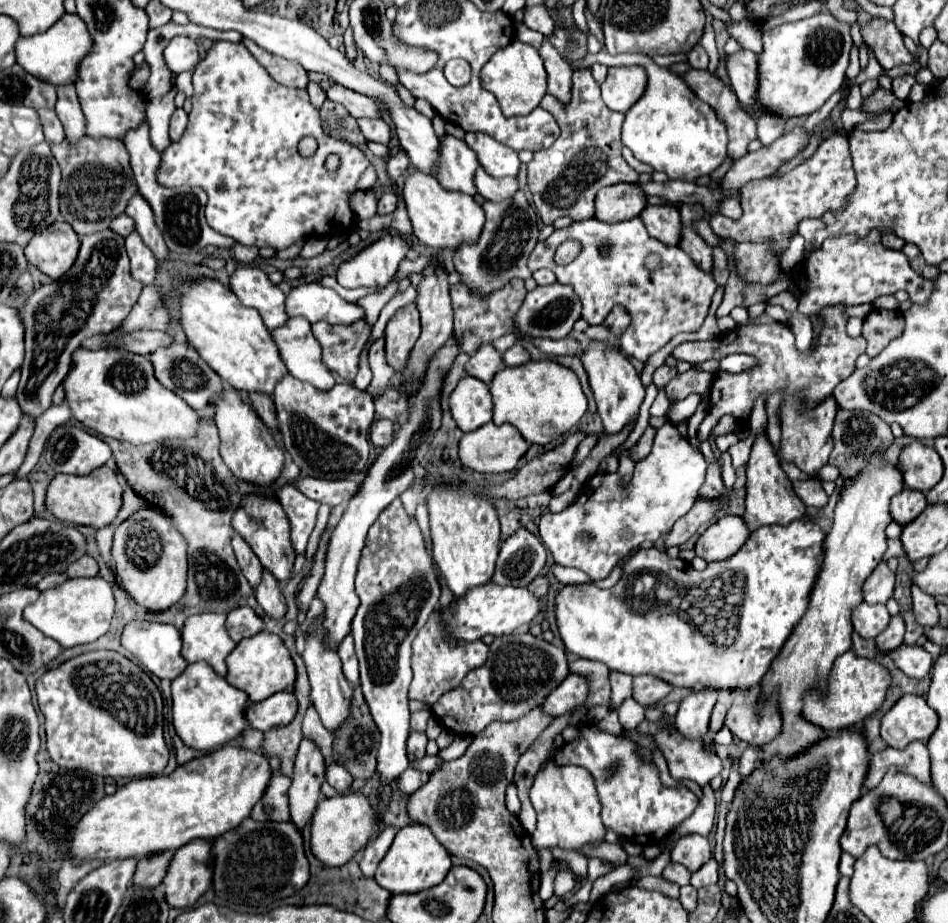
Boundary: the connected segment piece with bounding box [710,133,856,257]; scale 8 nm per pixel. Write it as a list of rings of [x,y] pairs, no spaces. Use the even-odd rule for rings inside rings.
[[[832,135],[816,153],[784,175],[754,179],[740,187],[740,203],[744,215],[734,221],[724,215],[714,215],[710,227],[716,235],[734,239],[736,243],[768,243],[776,257],[782,257],[792,237],[798,233],[798,223],[806,217],[822,217],[828,211],[844,211],[850,195],[856,189],[856,175],[848,149],[848,139]]]

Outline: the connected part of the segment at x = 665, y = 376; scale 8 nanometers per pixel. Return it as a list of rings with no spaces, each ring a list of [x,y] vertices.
[[[668,365],[658,367],[658,369],[654,371],[654,385],[656,385],[656,387],[664,387],[674,375],[676,375],[676,373],[672,373],[672,369],[670,369]]]

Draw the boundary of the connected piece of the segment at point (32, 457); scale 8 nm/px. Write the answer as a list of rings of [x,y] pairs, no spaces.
[[[64,399],[60,405],[52,405],[48,411],[44,411],[38,421],[36,421],[36,431],[30,439],[30,447],[28,447],[28,453],[26,453],[26,459],[22,463],[22,467],[16,471],[16,479],[20,477],[26,477],[32,467],[38,463],[38,457],[44,449],[44,443],[48,439],[48,435],[62,423],[68,423],[72,419],[72,413],[70,413],[70,407],[68,407],[68,401]]]

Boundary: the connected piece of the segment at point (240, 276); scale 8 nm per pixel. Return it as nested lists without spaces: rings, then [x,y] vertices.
[[[240,267],[230,277],[230,289],[236,293],[236,297],[246,305],[254,307],[264,325],[274,331],[278,327],[284,327],[288,321],[286,313],[286,295],[266,277],[262,269],[256,267]]]

